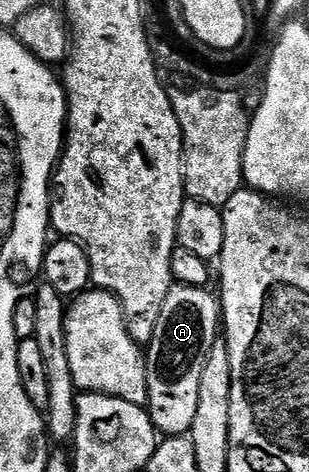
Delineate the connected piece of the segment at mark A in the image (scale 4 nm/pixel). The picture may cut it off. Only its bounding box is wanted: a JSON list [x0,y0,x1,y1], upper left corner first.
[145,285,221,436]

